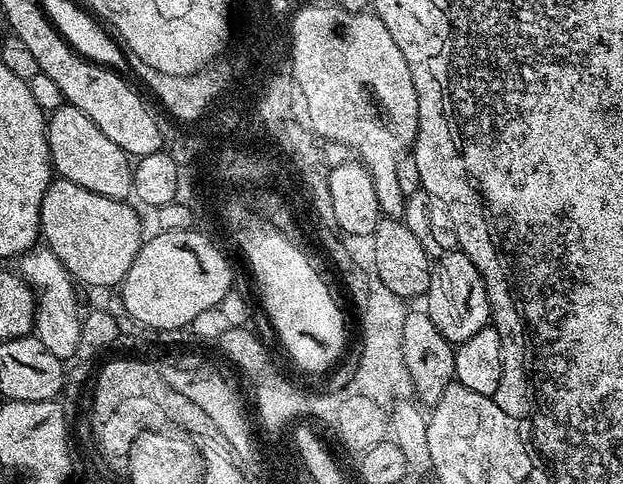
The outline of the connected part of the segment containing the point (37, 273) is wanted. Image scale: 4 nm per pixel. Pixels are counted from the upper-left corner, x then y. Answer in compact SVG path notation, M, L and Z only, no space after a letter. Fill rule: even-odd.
M36 247L30 253L23 254L18 258L17 265L19 276L37 291L34 336L45 343L53 355L61 359L74 358L79 352L79 336L83 326L79 301L75 298L76 282L61 259L57 259L57 255L53 255L53 251L46 247Z

